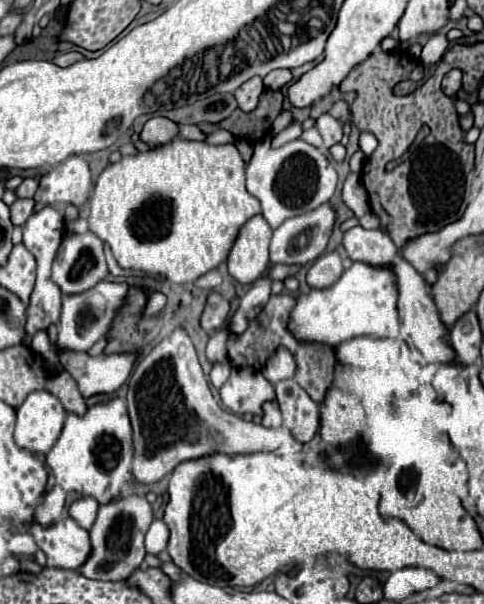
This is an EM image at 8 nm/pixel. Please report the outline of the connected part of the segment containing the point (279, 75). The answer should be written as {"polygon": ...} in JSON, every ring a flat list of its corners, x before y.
{"polygon":[[273,70,271,74,267,74,267,76,263,78,263,82,265,82,265,86,267,86,269,90,281,90,283,86,291,84,291,80,293,80,291,70]]}

